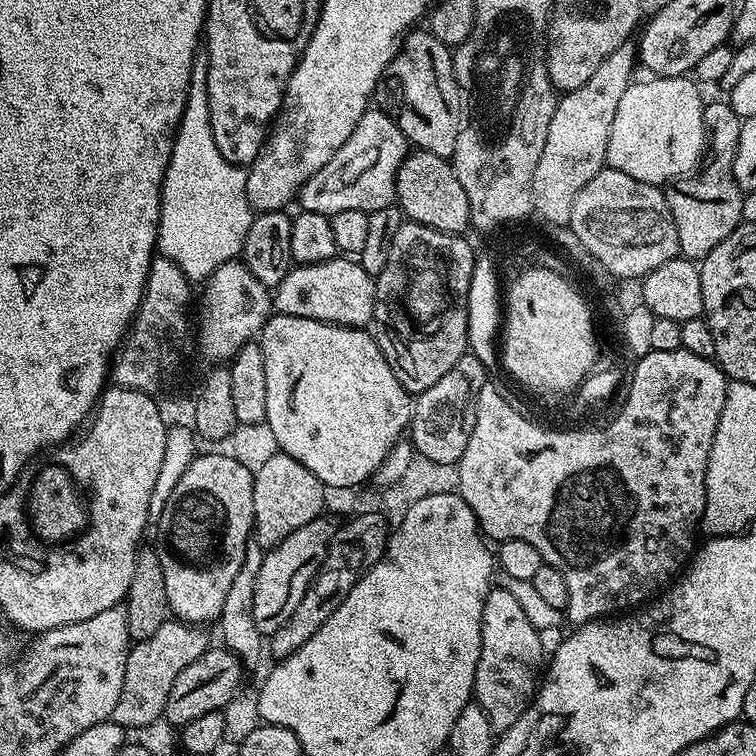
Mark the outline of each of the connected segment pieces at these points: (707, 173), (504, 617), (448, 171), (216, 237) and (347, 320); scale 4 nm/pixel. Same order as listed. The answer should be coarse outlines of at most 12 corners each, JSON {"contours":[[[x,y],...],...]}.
{"contours":[[[704,106],[702,163],[663,189],[679,255],[701,261],[742,222],[742,117]],[[506,586],[482,606],[475,703],[503,734],[538,691],[541,629]],[[412,150],[395,203],[411,223],[464,234],[470,202],[445,157]],[[197,51],[160,187],[159,255],[189,282],[244,251],[247,171],[214,146]],[[356,258],[297,264],[279,315],[372,324],[375,279]]]}

